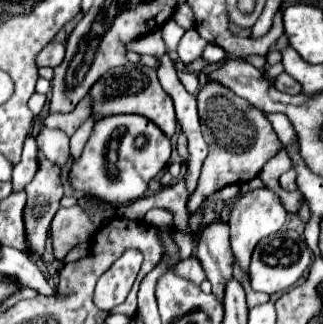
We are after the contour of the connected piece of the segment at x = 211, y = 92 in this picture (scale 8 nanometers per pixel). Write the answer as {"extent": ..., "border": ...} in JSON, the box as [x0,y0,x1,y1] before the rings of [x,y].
{"extent":[187,83,283,213],"border":[[[205,83],[197,93],[197,101],[203,139],[209,145],[209,155],[201,167],[197,191],[187,203],[189,213],[193,213],[205,201],[205,197],[221,191],[223,187],[233,183],[249,183],[249,179],[255,179],[261,173],[263,165],[273,159],[283,147],[265,115],[249,101],[233,95],[227,87],[217,87],[217,83]]]}

